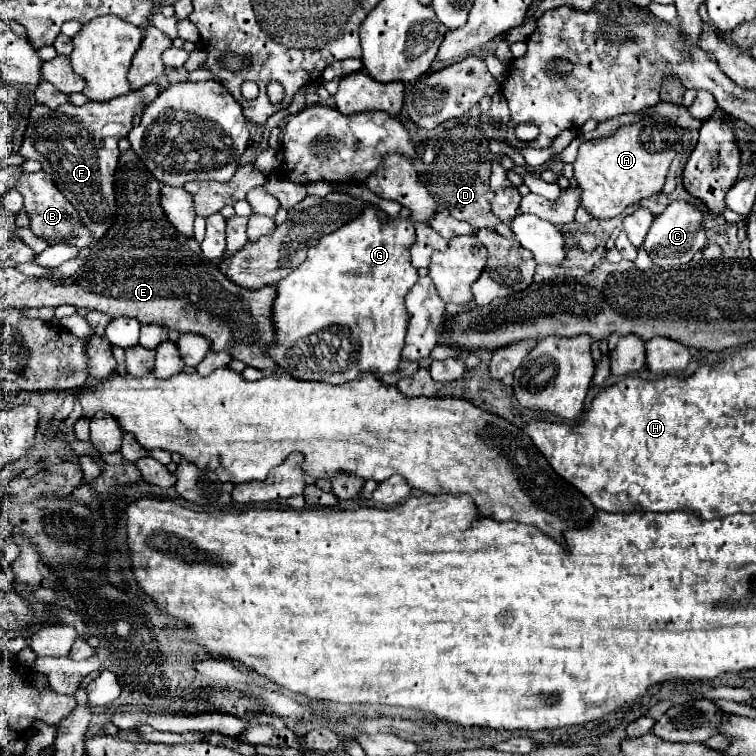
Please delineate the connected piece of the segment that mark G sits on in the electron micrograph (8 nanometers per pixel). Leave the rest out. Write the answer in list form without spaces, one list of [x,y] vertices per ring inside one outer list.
[[[368,207],[364,215],[342,225],[338,231],[320,237],[318,245],[308,249],[306,261],[286,279],[276,283],[278,293],[272,305],[274,343],[266,349],[268,357],[272,357],[282,371],[298,381],[324,381],[340,385],[356,381],[364,373],[372,373],[378,379],[394,373],[402,359],[400,351],[408,329],[404,297],[418,281],[416,267],[410,265],[408,247],[412,241],[414,229],[410,221],[396,217],[390,223],[382,223],[376,217],[376,207]]]

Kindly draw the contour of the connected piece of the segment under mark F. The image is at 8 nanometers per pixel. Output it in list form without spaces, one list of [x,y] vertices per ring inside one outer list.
[[[146,85],[140,91],[132,91],[104,103],[86,103],[82,107],[66,103],[60,109],[48,109],[48,105],[40,103],[30,107],[24,141],[18,153],[26,159],[40,161],[58,191],[68,195],[68,201],[76,205],[94,239],[100,239],[106,233],[116,215],[114,171],[120,155],[118,141],[128,135],[132,129],[132,117],[140,113],[144,105],[154,101],[158,91],[160,89],[156,85]]]

